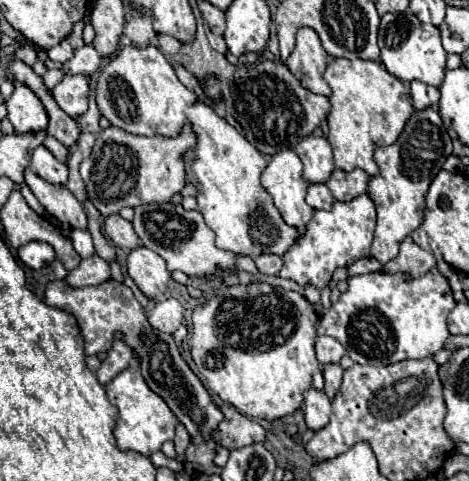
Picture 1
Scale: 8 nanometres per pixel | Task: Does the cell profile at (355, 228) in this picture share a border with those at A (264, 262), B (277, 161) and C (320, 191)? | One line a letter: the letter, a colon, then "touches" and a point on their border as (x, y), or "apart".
A: touches (282, 265)
B: touches (310, 218)
C: touches (325, 209)

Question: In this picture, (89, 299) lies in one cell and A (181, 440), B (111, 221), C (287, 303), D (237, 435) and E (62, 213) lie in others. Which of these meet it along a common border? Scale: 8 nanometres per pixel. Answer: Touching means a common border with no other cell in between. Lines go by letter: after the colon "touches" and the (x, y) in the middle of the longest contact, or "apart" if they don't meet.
A: touches (185, 428)
B: apart
C: touches (205, 384)
D: touches (219, 422)
E: apart

